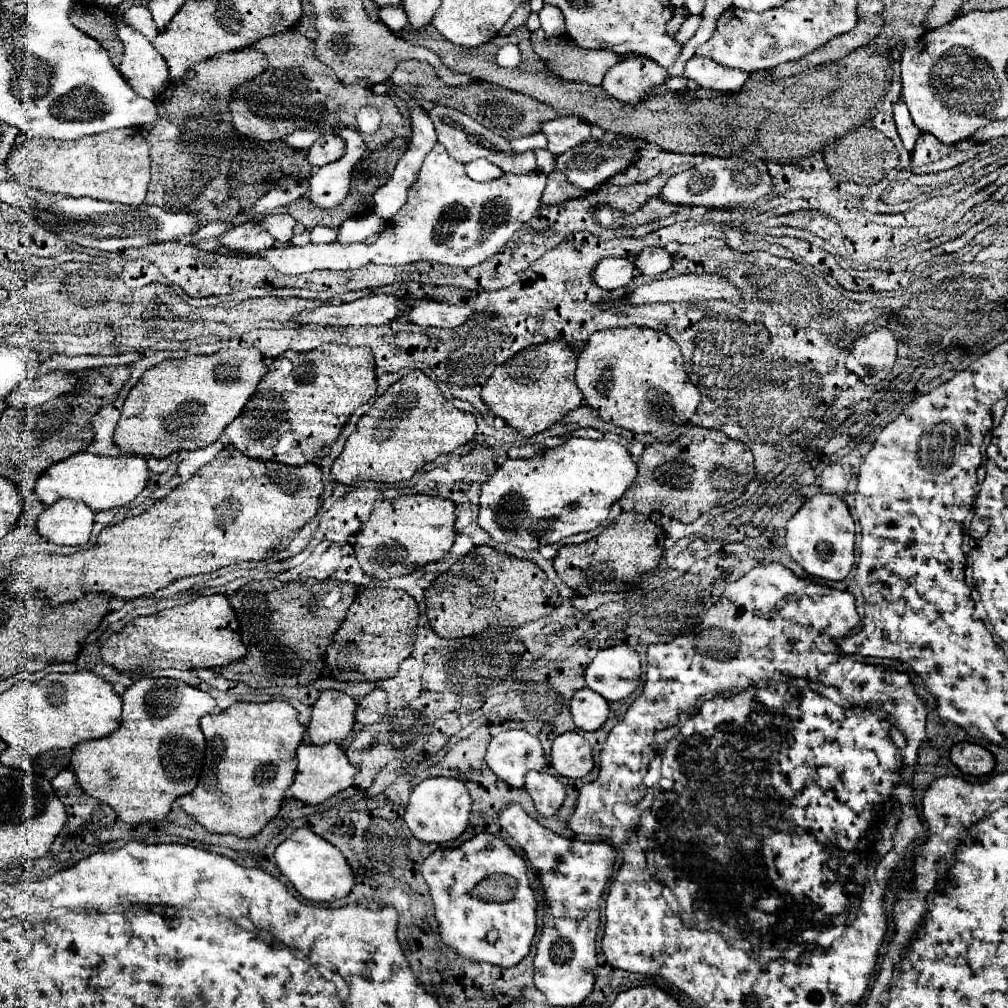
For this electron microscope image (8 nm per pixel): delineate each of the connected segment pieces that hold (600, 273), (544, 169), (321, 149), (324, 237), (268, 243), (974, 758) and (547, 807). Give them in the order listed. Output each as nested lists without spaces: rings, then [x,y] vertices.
[[[601,259],[591,271],[591,281],[601,289],[619,289],[625,287],[637,275],[633,261],[629,259]]]
[[[545,149],[537,151],[537,169],[545,175],[549,175],[551,171],[555,171],[555,155],[551,155]]]
[[[325,135],[321,137],[309,151],[307,151],[307,161],[309,165],[313,167],[323,167],[323,165],[329,165],[337,159],[341,159],[345,155],[345,141],[339,137],[339,135]]]
[[[315,227],[311,231],[311,239],[315,243],[329,243],[335,241],[335,237],[339,235],[339,227]]]
[[[247,221],[233,231],[233,237],[223,239],[223,243],[233,251],[263,251],[273,247],[275,239],[271,239],[271,235],[259,223]]]
[[[957,743],[951,749],[951,761],[967,775],[987,775],[995,767],[993,755],[975,743]]]
[[[529,771],[525,779],[525,789],[533,797],[535,809],[543,817],[553,817],[565,801],[565,787],[561,781],[543,771]]]

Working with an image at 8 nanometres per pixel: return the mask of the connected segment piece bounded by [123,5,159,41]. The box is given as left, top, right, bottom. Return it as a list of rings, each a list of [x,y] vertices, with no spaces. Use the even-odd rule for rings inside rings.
[[[131,5],[131,7],[127,7],[123,17],[125,17],[125,21],[131,27],[135,27],[139,33],[143,33],[149,41],[153,41],[155,35],[159,33],[157,27],[155,27],[153,15],[151,15],[151,11],[147,11],[145,5]]]

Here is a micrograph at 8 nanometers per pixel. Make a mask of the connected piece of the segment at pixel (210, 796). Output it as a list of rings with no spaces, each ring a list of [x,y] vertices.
[[[287,701],[269,703],[235,703],[217,715],[205,715],[201,729],[207,739],[205,767],[199,785],[191,795],[179,797],[177,803],[195,817],[209,833],[231,833],[237,837],[257,835],[277,813],[283,801],[283,793],[291,787],[297,771],[297,747],[301,745],[305,727],[297,719],[297,709]]]

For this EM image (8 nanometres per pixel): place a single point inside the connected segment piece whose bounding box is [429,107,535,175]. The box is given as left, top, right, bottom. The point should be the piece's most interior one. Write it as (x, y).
(465, 140)

